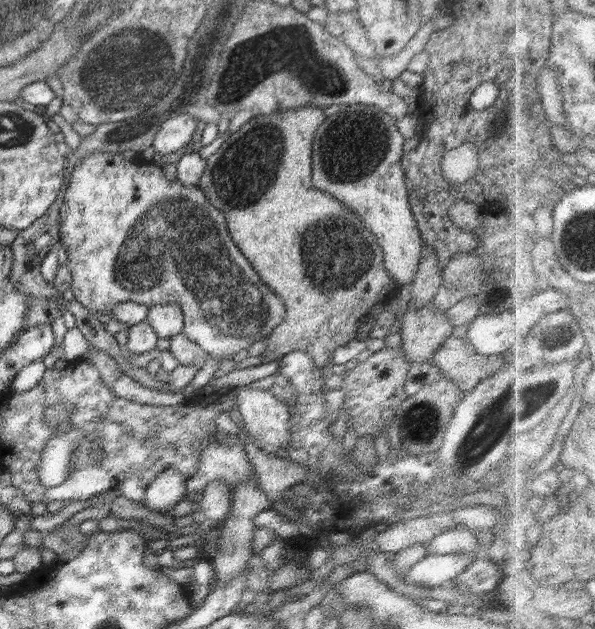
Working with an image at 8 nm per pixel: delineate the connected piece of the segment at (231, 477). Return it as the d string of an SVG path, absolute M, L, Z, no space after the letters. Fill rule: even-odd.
M216 432L208 439L208 447L200 453L198 472L187 479L187 494L200 492L210 482L218 479L232 487L255 479L255 469L246 456L242 440L238 435Z

